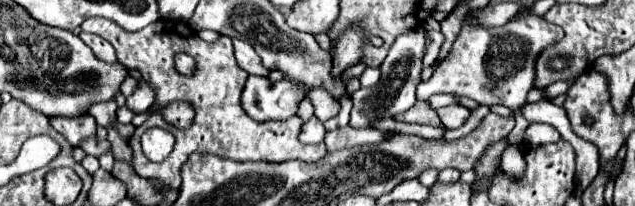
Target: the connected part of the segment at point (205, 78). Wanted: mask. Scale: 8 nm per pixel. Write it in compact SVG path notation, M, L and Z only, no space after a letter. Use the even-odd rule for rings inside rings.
M103 17L85 19L81 23L81 31L95 33L95 35L101 35L103 39L107 39L115 47L119 63L123 63L127 69L137 69L157 89L157 99L155 99L159 103L157 109L141 127L135 129L135 133L129 139L129 147L133 151L131 163L133 163L137 175L143 175L147 179L159 179L165 187L179 189L181 187L179 167L195 151L213 153L213 155L221 155L221 157L237 159L237 161L273 161L273 163L281 163L281 161L289 161L289 159L303 159L303 161L313 163L317 159L323 159L323 155L327 153L325 143L307 145L307 143L299 141L299 129L303 125L299 115L293 115L285 121L259 123L259 121L253 121L243 111L241 91L243 91L243 85L249 75L247 75L247 71L243 71L237 65L237 61L233 57L233 43L231 43L231 37L227 37L227 35L220 35L215 43L207 43L197 37L189 25L175 25L175 27L169 25L169 29L167 29L165 21L155 23L155 29L147 27L141 31L129 33L129 31L123 31L123 27L119 27L117 23L105 21ZM177 53L187 53L197 59L197 71L193 77L185 77L175 71L173 57ZM179 99L187 99L195 107L195 121L189 129L171 127L159 115L161 107L165 107L171 101L179 101ZM151 127L167 129L175 135L175 147L173 147L171 155L159 165L153 165L151 161L147 161L147 157L141 151L141 135Z

